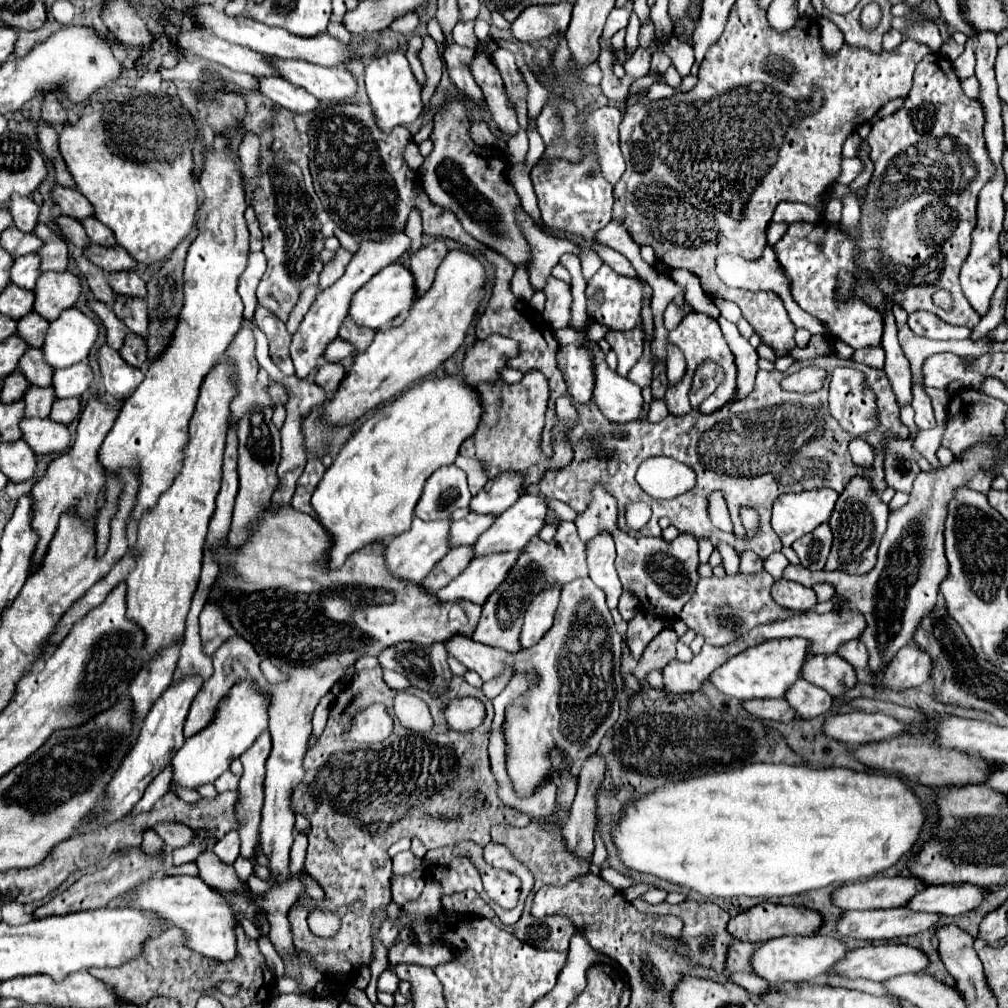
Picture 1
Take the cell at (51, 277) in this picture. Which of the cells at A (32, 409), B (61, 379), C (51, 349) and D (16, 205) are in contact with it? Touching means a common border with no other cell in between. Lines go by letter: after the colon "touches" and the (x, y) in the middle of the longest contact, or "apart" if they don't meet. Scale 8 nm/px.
A: apart
B: apart
C: touches (61, 312)
D: apart

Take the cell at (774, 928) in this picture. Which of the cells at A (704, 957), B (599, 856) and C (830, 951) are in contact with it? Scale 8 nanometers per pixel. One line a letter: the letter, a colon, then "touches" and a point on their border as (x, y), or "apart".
A: touches (728, 931)
B: apart
C: touches (788, 935)

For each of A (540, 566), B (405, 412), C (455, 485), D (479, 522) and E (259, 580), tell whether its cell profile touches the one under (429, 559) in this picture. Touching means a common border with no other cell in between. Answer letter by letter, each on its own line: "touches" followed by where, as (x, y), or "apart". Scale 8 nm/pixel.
A: apart
B: touches (402, 533)
C: touches (429, 520)
D: touches (448, 536)
E: touches (391, 574)

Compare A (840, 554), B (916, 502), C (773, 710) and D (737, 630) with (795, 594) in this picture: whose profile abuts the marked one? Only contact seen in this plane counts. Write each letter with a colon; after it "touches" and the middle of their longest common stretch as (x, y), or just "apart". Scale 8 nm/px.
A: apart
B: touches (792, 580)
C: apart
D: touches (777, 602)

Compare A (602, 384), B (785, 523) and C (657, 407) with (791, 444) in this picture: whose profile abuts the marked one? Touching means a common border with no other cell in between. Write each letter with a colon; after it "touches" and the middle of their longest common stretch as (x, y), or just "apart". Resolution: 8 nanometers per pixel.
A: touches (609, 418)
B: touches (793, 492)
C: touches (650, 421)

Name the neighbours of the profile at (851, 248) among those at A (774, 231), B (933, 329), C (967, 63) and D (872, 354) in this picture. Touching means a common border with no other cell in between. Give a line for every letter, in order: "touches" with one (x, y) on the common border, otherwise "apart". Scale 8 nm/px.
A: touches (780, 237)
B: touches (941, 319)
C: touches (955, 71)
D: touches (866, 346)

